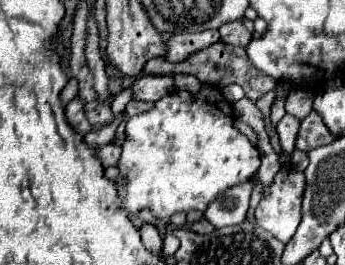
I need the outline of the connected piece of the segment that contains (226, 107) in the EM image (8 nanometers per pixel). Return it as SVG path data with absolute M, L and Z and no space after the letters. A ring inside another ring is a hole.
M201 87L199 93L175 91L161 97L155 103L155 109L127 119L125 133L127 141L123 145L119 169L129 181L125 187L117 185L117 189L121 191L123 207L129 215L137 215L143 207L147 207L157 217L169 221L169 217L177 211L205 211L205 205L209 205L213 197L233 185L249 181L257 171L257 147L233 127L233 109L217 87Z

